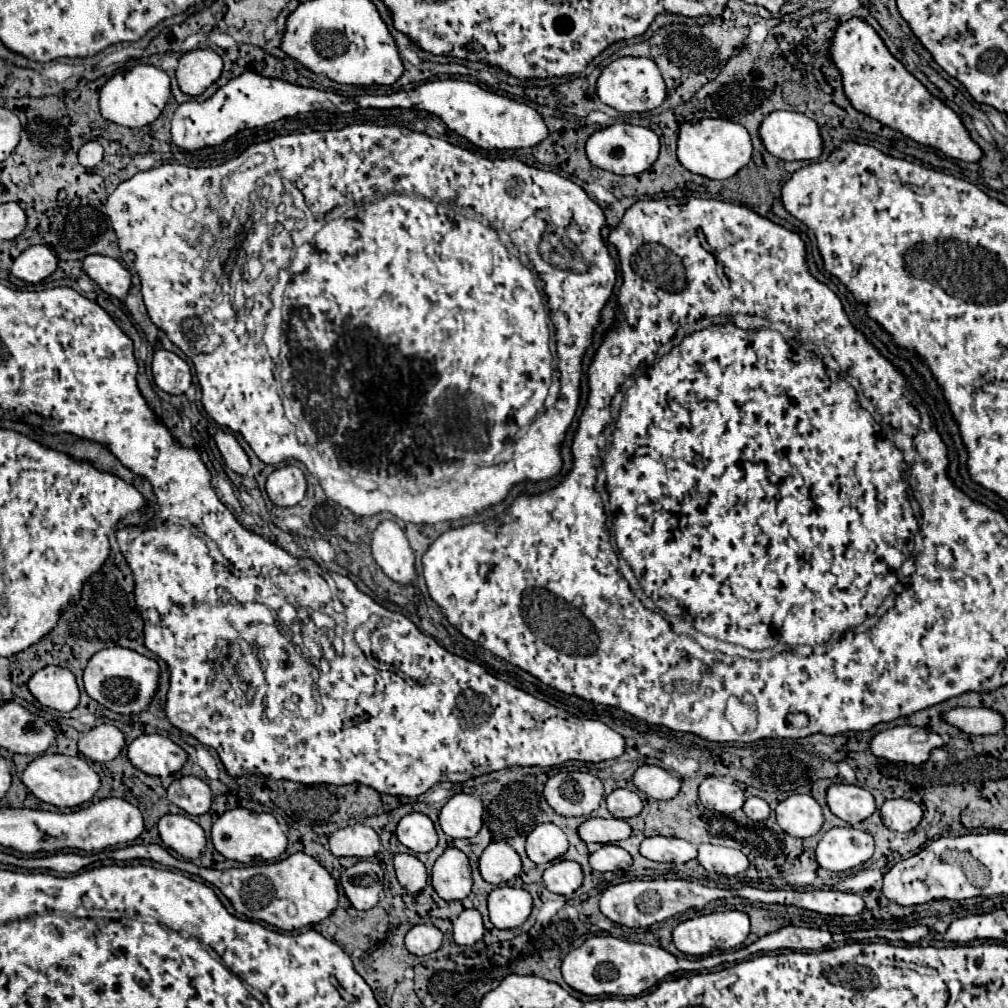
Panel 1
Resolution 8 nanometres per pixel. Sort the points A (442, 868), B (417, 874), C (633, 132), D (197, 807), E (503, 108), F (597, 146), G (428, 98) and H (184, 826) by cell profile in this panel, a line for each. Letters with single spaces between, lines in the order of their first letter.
A
B
C F
D
E G
H

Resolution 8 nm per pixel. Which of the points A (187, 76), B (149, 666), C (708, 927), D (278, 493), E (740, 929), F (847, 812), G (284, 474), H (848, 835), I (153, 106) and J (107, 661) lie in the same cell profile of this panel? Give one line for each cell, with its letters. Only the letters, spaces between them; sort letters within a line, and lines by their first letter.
A
B J
C E
D G
F
H
I

